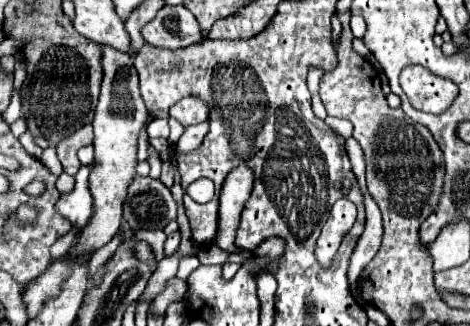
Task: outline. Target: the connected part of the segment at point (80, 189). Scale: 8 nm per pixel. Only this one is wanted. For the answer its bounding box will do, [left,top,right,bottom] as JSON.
[56,166,92,232]

